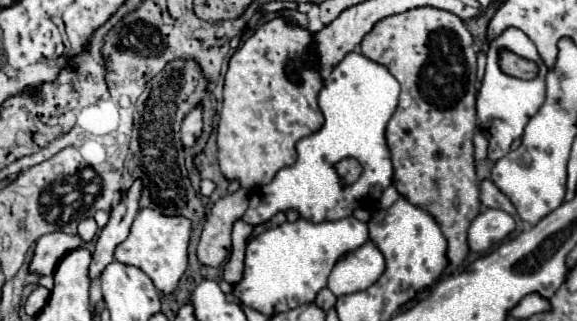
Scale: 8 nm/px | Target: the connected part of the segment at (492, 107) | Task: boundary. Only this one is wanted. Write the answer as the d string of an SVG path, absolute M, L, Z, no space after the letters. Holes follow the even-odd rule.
M507 29L505 33L501 33L495 41L489 43L489 51L487 51L487 69L485 69L485 77L477 95L477 117L481 121L481 133L487 137L489 141L489 159L497 161L501 157L505 157L509 153L511 143L523 135L523 129L527 125L527 121L537 113L537 109L541 107L541 103L545 101L545 73L547 67L541 61L535 45L531 43L531 39L519 31L519 29ZM501 49L511 51L523 59L535 61L539 65L539 75L533 81L523 81L517 77L511 77L507 73L501 71L499 67L499 53Z

